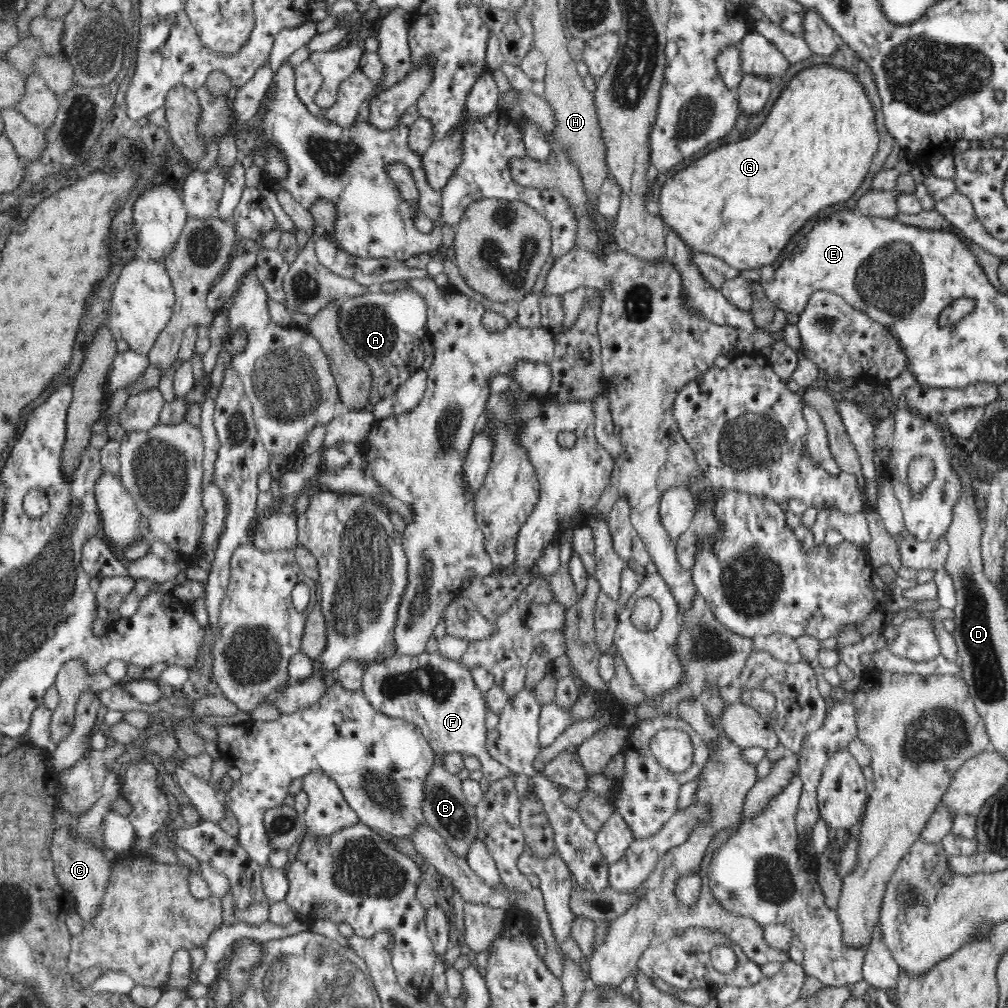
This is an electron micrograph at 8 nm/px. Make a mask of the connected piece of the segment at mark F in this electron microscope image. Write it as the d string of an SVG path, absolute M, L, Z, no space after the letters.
M427 651L419 655L394 655L366 666L362 690L370 704L390 718L398 718L415 725L427 739L431 750L440 758L442 752L468 752L476 756L488 781L496 782L512 772L494 760L486 749L487 730L484 724L488 706L472 678L471 669L456 660Z

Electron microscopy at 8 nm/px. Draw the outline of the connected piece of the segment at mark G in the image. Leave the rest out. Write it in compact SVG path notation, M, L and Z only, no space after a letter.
M824 63L810 66L795 74L794 78L791 78L790 82L786 84L786 88L782 90L778 99L770 102L768 118L758 127L758 132L754 136L712 149L712 152L702 156L700 160L692 162L688 168L682 168L680 172L676 172L672 178L669 177L664 182L662 190L660 190L660 216L662 216L660 220L664 220L664 225L671 232L676 233L690 249L718 257L736 270L752 270L771 265L794 233L802 228L812 216L814 218L820 210L827 206L848 200L858 190L869 171L872 157L878 150L878 142L880 142L880 136L876 129L874 110L872 110L872 103L868 101L866 90L860 79L842 67Z

